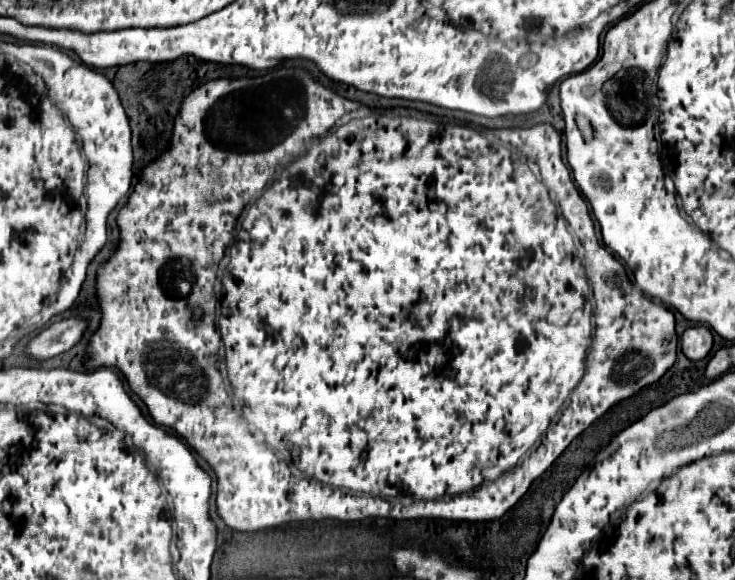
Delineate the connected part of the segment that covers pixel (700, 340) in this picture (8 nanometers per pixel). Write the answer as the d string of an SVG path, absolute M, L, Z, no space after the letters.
M694 326L688 328L682 334L682 352L690 358L690 360L702 360L710 354L712 350L712 334L706 326Z

